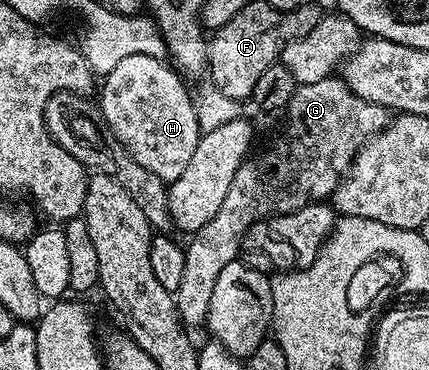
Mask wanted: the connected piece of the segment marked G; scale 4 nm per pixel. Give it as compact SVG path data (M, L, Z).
M330 75L319 79L319 83L298 85L295 95L291 95L283 110L284 117L285 122L282 123L277 138L262 153L254 152L246 157L239 171L235 171L235 179L231 179L231 188L227 190L215 219L211 219L211 223L206 223L201 230L192 234L188 238L189 245L184 246L183 280L179 283L175 300L181 324L186 327L197 324L200 326L204 322L211 291L215 289L215 279L219 279L219 271L223 271L227 263L238 260L240 253L237 252L242 252L245 234L258 223L264 222L261 221L264 217L269 219L279 213L294 213L305 205L332 198L335 187L353 166L355 155L380 129L389 124L391 113L381 105L361 99L355 91L351 91L351 87L347 87L340 76Z

